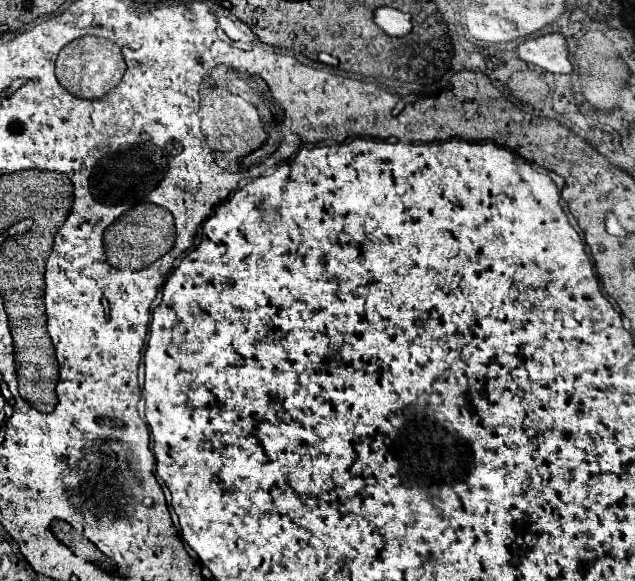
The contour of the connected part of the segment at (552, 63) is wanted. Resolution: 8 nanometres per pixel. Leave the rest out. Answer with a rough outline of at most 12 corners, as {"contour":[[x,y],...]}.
{"contour":[[560,32],[524,38],[514,54],[554,74],[572,70]]}

